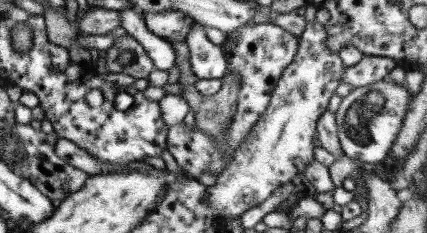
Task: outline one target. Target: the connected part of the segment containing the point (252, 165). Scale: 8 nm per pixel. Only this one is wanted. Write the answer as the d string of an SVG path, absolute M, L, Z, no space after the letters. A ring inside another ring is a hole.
M314 20L305 25L297 52L291 64L283 68L267 108L243 136L215 184L205 186L205 203L218 215L241 216L247 209L262 203L280 185L290 182L295 174L303 172L313 159L317 119L327 109L346 68L337 53L327 49L325 38L325 29L319 22Z

